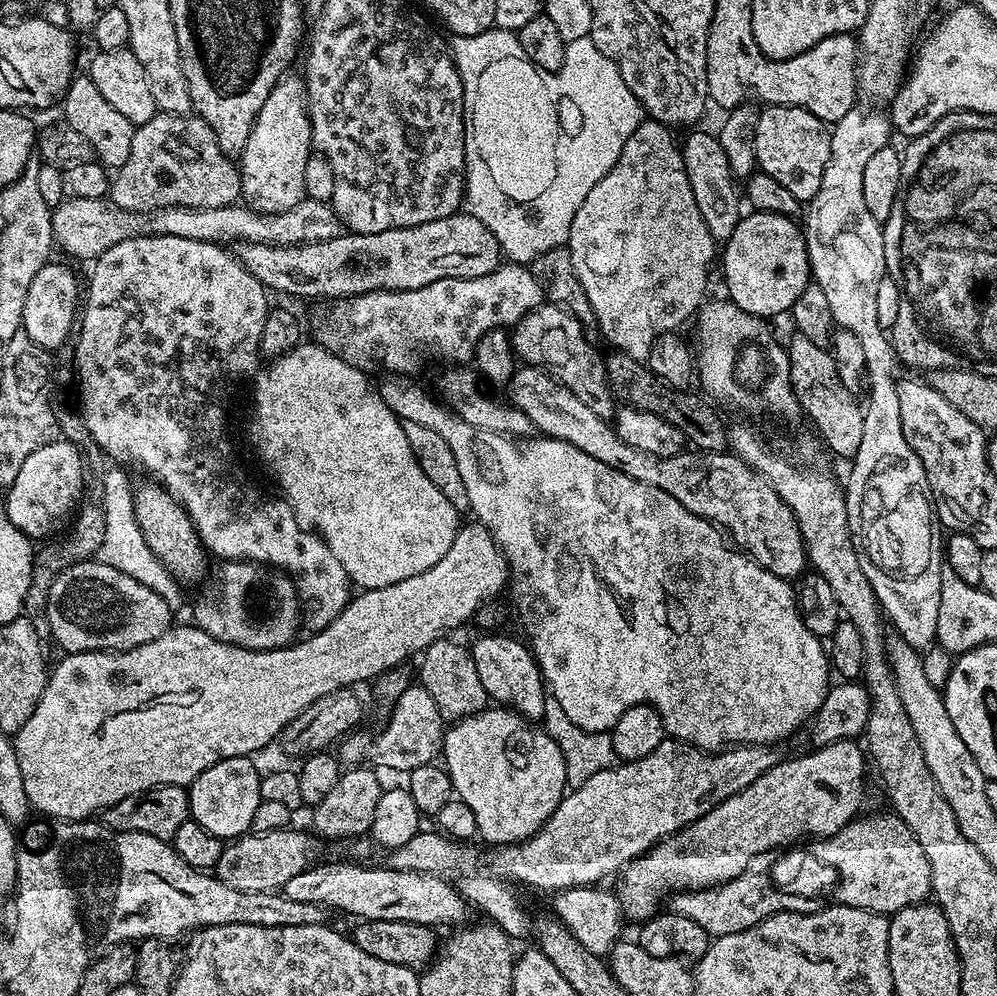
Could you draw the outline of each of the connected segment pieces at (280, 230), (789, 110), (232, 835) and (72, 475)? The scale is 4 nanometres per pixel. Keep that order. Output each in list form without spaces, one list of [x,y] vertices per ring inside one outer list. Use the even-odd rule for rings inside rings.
[[[65,198],[52,209],[52,239],[64,252],[80,260],[94,262],[110,246],[132,236],[177,236],[213,242],[258,242],[259,244],[312,244],[315,240],[329,240],[341,235],[342,225],[331,203],[305,199],[285,212],[263,216],[247,206],[227,204],[221,208],[159,208],[149,217],[142,212],[122,210],[107,199]]]
[[[770,104],[760,112],[758,130],[754,138],[756,163],[759,171],[770,174],[794,198],[810,201],[822,186],[822,174],[826,162],[830,162],[832,133],[829,125],[819,120],[814,113],[797,104]]]
[[[235,756],[214,762],[188,788],[188,811],[191,819],[210,830],[220,840],[231,842],[247,833],[254,822],[254,810],[260,805],[261,769],[256,769],[252,756]]]
[[[67,438],[51,440],[46,446],[34,450],[34,454],[30,454],[26,462],[22,462],[18,478],[14,478],[7,489],[6,503],[10,522],[14,522],[14,526],[18,526],[22,534],[36,542],[59,533],[65,527],[64,519],[68,515],[71,517],[81,503],[80,495],[84,492],[84,463],[86,460],[81,449]]]

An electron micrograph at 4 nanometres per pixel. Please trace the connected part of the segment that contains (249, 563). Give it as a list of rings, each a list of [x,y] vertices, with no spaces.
[[[229,560],[221,563],[220,601],[217,604],[200,604],[196,608],[195,627],[206,630],[224,644],[237,644],[250,650],[286,648],[293,643],[297,635],[296,627],[300,624],[301,597],[291,576],[278,568],[266,564],[255,564],[252,560]]]

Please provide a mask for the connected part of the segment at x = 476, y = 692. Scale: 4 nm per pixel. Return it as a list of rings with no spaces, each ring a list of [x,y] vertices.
[[[456,638],[435,640],[419,657],[419,687],[424,688],[426,694],[430,694],[430,698],[434,698],[434,706],[438,706],[440,716],[445,722],[465,720],[490,704],[486,686],[482,686],[482,681],[478,678],[478,669],[474,666],[471,651],[452,639]]]

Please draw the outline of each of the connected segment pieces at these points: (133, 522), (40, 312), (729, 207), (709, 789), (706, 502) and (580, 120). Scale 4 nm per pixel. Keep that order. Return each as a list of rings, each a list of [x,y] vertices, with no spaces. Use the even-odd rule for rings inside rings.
[[[112,467],[116,468],[110,469],[102,478],[102,498],[100,498],[100,505],[104,514],[106,537],[102,540],[102,546],[99,547],[96,558],[101,564],[112,566],[114,569],[118,569],[124,574],[129,574],[129,576],[137,579],[137,581],[141,582],[144,586],[148,586],[150,590],[153,590],[156,594],[162,596],[163,601],[170,606],[172,611],[179,611],[179,607],[182,604],[181,591],[183,591],[183,589],[181,588],[179,581],[175,580],[173,576],[169,574],[169,571],[158,562],[158,558],[153,556],[150,546],[146,545],[146,540],[142,535],[141,527],[138,526],[137,515],[134,514],[133,498],[135,493],[133,485],[130,486],[130,480],[127,474],[118,469],[120,467]]]
[[[49,262],[34,274],[34,282],[30,282],[30,290],[26,290],[26,298],[22,306],[19,323],[24,323],[23,335],[29,336],[38,347],[55,350],[69,343],[78,320],[78,309],[82,304],[82,284],[64,264]]]
[[[692,132],[682,140],[682,151],[686,178],[690,178],[690,190],[694,190],[694,202],[698,202],[702,222],[706,222],[706,230],[710,230],[716,241],[726,242],[742,218],[742,188],[738,177],[730,170],[730,161],[722,151],[720,137],[708,132]]]
[[[665,738],[658,746],[658,750],[653,750],[651,754],[646,754],[646,758],[638,758],[637,760],[626,760],[617,763],[611,768],[602,769],[600,773],[594,774],[593,777],[587,778],[586,782],[577,788],[571,789],[560,799],[559,806],[554,810],[554,814],[550,814],[550,818],[533,836],[528,836],[525,840],[521,840],[519,844],[502,844],[499,846],[485,847],[485,852],[481,854],[475,843],[461,842],[454,840],[450,836],[441,834],[439,831],[421,830],[416,833],[414,838],[410,838],[410,842],[406,842],[406,846],[398,846],[391,849],[387,853],[387,867],[398,870],[399,872],[428,872],[431,876],[443,876],[445,878],[455,878],[462,875],[470,875],[479,873],[481,869],[487,875],[497,877],[503,881],[515,882],[518,880],[522,884],[529,884],[532,888],[554,888],[553,890],[563,890],[569,888],[587,888],[589,886],[599,885],[607,876],[615,877],[617,873],[623,869],[624,865],[632,860],[636,860],[639,856],[644,855],[654,844],[659,844],[661,840],[667,836],[673,836],[675,832],[680,832],[687,824],[692,824],[698,818],[702,818],[702,814],[706,814],[710,810],[714,810],[714,806],[718,806],[722,802],[726,802],[726,798],[730,798],[734,794],[738,794],[742,790],[746,790],[746,786],[750,786],[750,782],[754,782],[754,778],[762,778],[762,774],[766,774],[766,770],[770,770],[775,764],[779,764],[782,759],[781,749],[776,746],[767,744],[738,744],[729,746],[723,750],[705,750],[703,748],[695,748],[692,744],[684,744],[681,740],[673,740]]]
[[[520,366],[513,373],[510,381],[512,407],[522,410],[526,418],[530,418],[533,429],[543,434],[549,440],[561,440],[578,450],[582,454],[590,454],[590,458],[598,458],[606,466],[618,469],[622,474],[634,478],[643,484],[654,486],[658,490],[666,490],[670,498],[678,498],[686,510],[698,514],[709,520],[711,524],[719,526],[730,537],[731,543],[739,551],[749,555],[753,560],[770,570],[770,574],[785,578],[796,578],[805,571],[808,564],[808,551],[804,548],[804,539],[800,533],[800,524],[794,518],[790,506],[782,502],[780,495],[774,490],[771,480],[751,468],[747,462],[735,454],[723,452],[702,452],[699,450],[682,450],[673,456],[655,456],[642,450],[636,450],[634,446],[626,446],[622,438],[618,438],[613,425],[607,419],[594,410],[589,410],[579,398],[574,398],[566,386],[562,386],[559,380],[552,377],[539,366]]]
[[[493,26],[489,32],[474,34],[473,36],[458,36],[451,41],[452,61],[455,62],[458,74],[464,83],[463,207],[469,216],[478,218],[478,222],[482,222],[482,226],[486,226],[486,230],[490,230],[490,234],[500,243],[501,253],[511,263],[528,266],[546,250],[554,250],[567,245],[570,226],[574,222],[574,214],[578,210],[578,206],[582,206],[582,202],[586,202],[586,194],[590,194],[590,190],[594,190],[594,186],[613,168],[626,140],[644,119],[641,104],[634,97],[634,94],[630,93],[630,88],[626,86],[626,82],[623,81],[614,62],[610,61],[610,58],[598,50],[598,46],[595,46],[591,41],[587,43],[586,50],[588,56],[582,57],[581,60],[576,57],[576,54],[570,54],[564,60],[564,67],[555,73],[554,78],[549,79],[547,75],[541,73],[539,68],[532,65],[530,58],[526,58],[514,32],[507,32]]]

